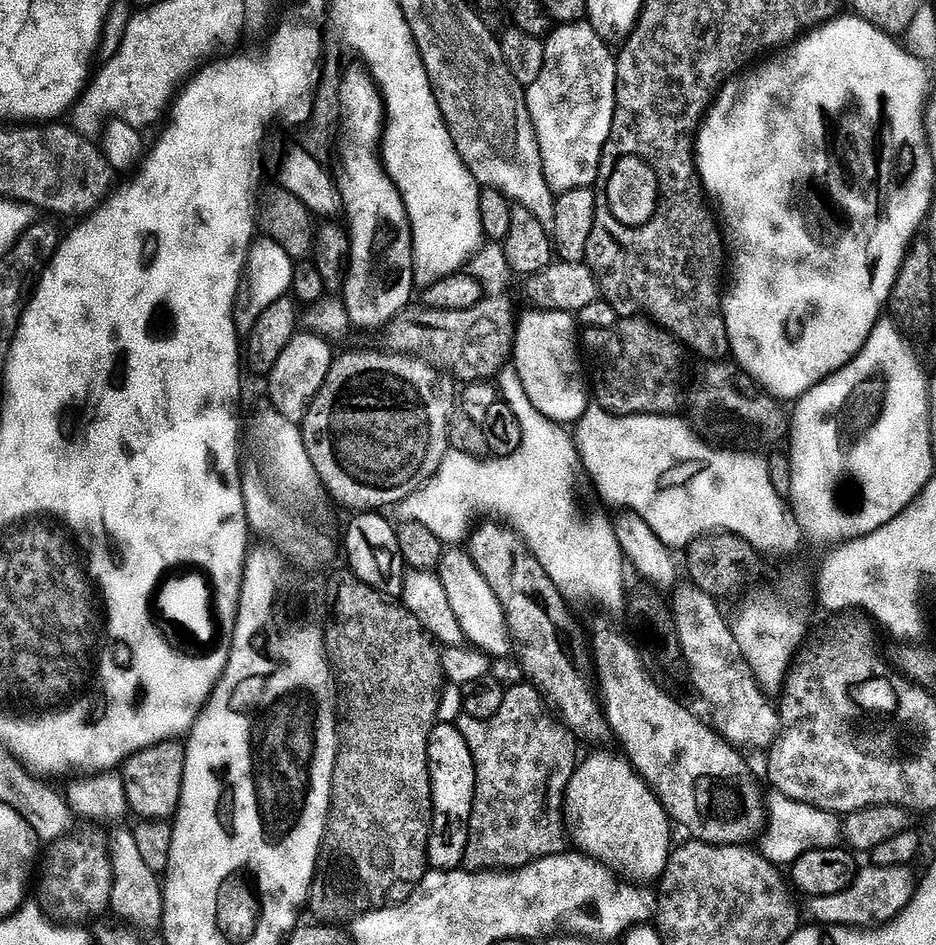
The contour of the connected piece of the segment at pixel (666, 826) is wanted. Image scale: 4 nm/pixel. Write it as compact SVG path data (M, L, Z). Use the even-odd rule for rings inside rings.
M604 750L581 761L565 793L565 811L578 814L586 801L590 812L584 830L591 834L591 856L632 882L650 882L666 874L672 853L672 816L654 786L639 775L626 757L618 758Z

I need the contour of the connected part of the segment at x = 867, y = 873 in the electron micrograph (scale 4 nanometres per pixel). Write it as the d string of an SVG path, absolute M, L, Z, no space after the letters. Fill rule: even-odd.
M868 864L868 867L861 867L857 876L838 892L831 892L830 895L813 897L810 902L810 910L819 923L831 926L834 924L846 925L848 927L873 927L888 923L901 912L902 909L912 901L917 889L916 877L909 865L898 866L877 866Z

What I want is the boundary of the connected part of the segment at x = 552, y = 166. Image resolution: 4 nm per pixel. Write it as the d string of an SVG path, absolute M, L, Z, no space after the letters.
M566 24L556 29L544 42L545 57L540 76L527 87L525 93L527 115L532 118L538 146L542 152L542 170L552 191L563 194L579 187L584 172L584 164L578 158L568 159L572 150L569 147L581 140L596 105L591 101L588 82L584 78L587 59L583 56L581 39L585 27Z

